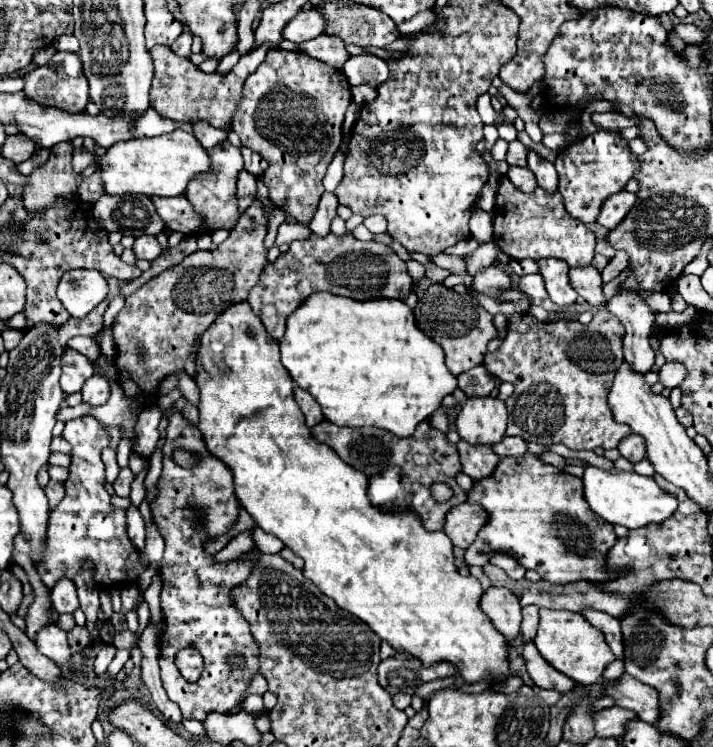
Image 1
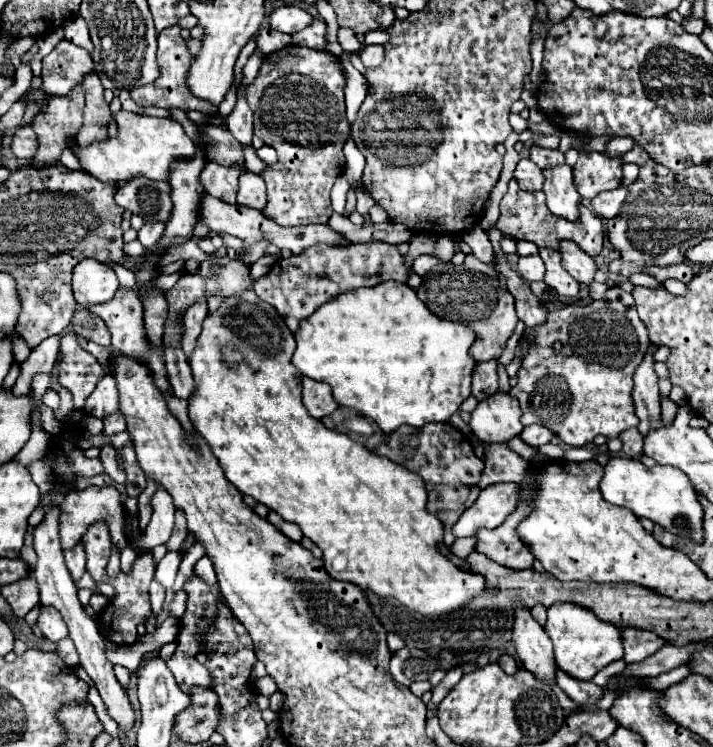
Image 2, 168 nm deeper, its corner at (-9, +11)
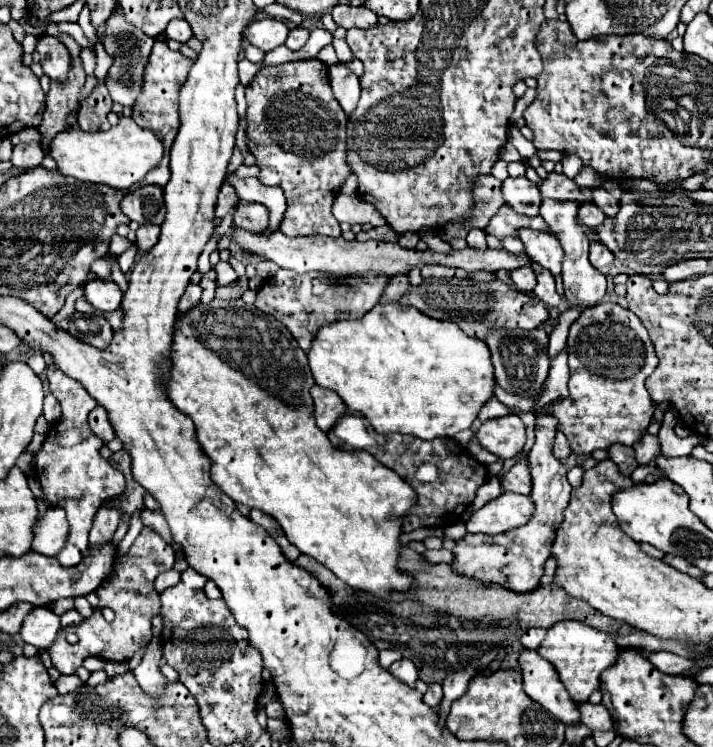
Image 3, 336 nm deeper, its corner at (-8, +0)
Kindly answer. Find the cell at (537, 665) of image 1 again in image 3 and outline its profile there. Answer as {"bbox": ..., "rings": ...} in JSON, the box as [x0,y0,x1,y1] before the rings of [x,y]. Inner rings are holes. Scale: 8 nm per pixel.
{"bbox":[577,703,613,731],"rings":[[[579,703],[577,707],[579,707],[579,711],[581,711],[581,723],[587,725],[591,731],[595,731],[595,729],[599,729],[599,731],[613,729],[613,719],[611,719],[611,715],[605,711],[603,705]]]}

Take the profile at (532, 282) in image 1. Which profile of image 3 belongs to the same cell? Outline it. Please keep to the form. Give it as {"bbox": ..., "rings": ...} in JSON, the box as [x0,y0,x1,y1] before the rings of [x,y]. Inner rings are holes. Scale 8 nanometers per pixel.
{"bbox":[511,265,537,293],"rings":[[[529,265],[519,267],[519,269],[513,269],[513,271],[511,271],[511,279],[513,279],[515,287],[517,287],[519,291],[523,291],[523,293],[531,293],[533,287],[535,287],[535,283],[537,283],[537,279],[535,279],[535,275],[533,275],[533,269],[531,269]]]}

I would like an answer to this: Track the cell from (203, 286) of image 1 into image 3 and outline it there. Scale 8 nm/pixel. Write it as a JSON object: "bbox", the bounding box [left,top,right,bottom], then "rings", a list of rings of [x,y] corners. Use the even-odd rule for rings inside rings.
{"bbox":[245,59,349,237],"rings":[[[319,59],[291,61],[283,65],[263,67],[245,89],[247,99],[247,145],[261,169],[259,181],[263,185],[281,187],[287,199],[285,221],[281,231],[285,235],[329,235],[339,237],[339,221],[331,213],[331,203],[339,195],[341,185],[349,177],[349,163],[345,159],[345,129],[347,115],[333,97],[327,65]]]}

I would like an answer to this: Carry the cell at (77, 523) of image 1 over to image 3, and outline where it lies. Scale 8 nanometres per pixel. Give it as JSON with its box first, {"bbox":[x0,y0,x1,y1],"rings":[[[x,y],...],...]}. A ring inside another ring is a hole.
{"bbox":[33,507,69,557],"rings":[[[61,507],[47,509],[47,513],[35,523],[33,531],[33,551],[55,557],[65,545],[65,539],[69,537],[69,523],[65,511],[61,511]]]}

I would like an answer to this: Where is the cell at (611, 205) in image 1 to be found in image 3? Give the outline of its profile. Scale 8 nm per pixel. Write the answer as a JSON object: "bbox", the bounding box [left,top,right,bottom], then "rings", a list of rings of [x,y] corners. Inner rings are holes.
{"bbox":[579,203,605,227],"rings":[[[583,203],[579,209],[579,221],[587,227],[599,227],[605,223],[605,213],[595,205],[595,203]]]}

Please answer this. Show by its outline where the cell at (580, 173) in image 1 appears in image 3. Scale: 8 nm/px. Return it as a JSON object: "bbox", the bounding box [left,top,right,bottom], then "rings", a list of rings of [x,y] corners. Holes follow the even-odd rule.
{"bbox":[591,187,623,217],"rings":[[[601,187],[591,189],[591,199],[607,217],[613,217],[619,211],[619,205],[623,202],[622,199],[614,198],[607,189],[601,189]]]}

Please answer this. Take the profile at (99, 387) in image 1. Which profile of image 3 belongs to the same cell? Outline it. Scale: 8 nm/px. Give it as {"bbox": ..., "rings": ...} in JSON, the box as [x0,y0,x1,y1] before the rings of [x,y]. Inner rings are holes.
{"bbox":[89,405,115,441],"rings":[[[97,405],[91,413],[89,413],[89,427],[93,429],[93,433],[97,437],[101,437],[103,441],[111,441],[115,439],[115,431],[109,423],[109,417],[105,415],[105,409],[101,405]]]}

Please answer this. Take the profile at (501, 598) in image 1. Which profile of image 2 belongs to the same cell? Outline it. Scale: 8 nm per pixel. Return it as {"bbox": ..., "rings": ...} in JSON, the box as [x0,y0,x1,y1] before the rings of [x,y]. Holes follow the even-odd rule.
{"bbox":[514,606,556,684],"rings":[[[516,606],[516,620],[514,620],[514,648],[520,658],[520,664],[534,674],[534,678],[556,684],[556,660],[552,652],[550,638],[546,636],[544,628],[530,616],[530,610]]]}

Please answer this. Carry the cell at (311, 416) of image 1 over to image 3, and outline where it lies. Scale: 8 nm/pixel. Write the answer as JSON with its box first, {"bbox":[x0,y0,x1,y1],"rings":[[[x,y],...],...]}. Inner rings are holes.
{"bbox":[311,385,347,433],"rings":[[[317,385],[311,387],[311,397],[315,403],[315,421],[327,433],[337,423],[337,419],[347,411],[347,407],[337,393]]]}

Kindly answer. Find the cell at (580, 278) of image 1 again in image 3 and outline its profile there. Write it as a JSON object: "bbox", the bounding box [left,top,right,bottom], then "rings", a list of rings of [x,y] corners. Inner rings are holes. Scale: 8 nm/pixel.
{"bbox":[519,229,565,277],"rings":[[[523,229],[519,231],[519,239],[525,245],[525,253],[535,263],[551,271],[553,277],[561,275],[561,263],[563,263],[565,253],[561,251],[561,243],[557,243],[555,235],[533,231],[533,229]]]}

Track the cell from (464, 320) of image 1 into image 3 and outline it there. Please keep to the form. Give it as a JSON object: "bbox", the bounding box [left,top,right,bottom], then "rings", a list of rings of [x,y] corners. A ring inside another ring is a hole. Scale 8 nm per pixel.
{"bbox":[401,277,549,341],"rings":[[[429,277],[423,279],[419,287],[411,287],[401,297],[401,303],[413,305],[421,309],[425,315],[435,319],[451,319],[459,327],[463,327],[467,335],[479,341],[485,341],[485,331],[489,331],[489,327],[505,327],[505,331],[509,329],[533,331],[549,317],[549,309],[533,293],[515,291],[501,279],[493,279],[489,283],[477,283],[473,279],[459,279],[459,277],[451,279]]]}

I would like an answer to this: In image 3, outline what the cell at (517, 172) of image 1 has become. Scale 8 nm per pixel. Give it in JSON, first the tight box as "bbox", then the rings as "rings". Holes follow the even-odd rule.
{"bbox":[503,177,541,217],"rings":[[[507,177],[503,181],[503,199],[509,203],[517,213],[535,217],[539,215],[541,207],[541,193],[535,183],[527,177]]]}

